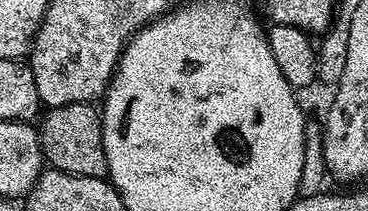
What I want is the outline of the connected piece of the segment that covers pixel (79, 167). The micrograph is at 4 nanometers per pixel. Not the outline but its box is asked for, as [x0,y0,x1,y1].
[36,102,108,178]

